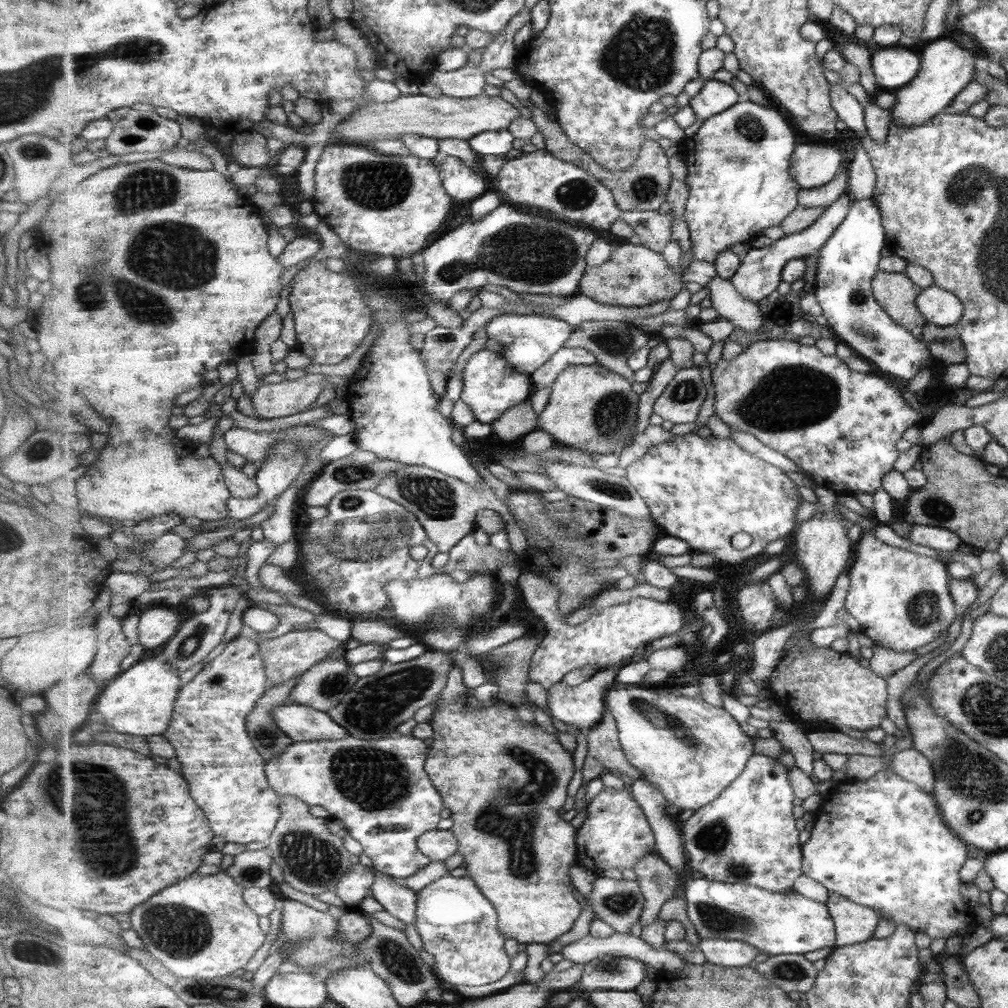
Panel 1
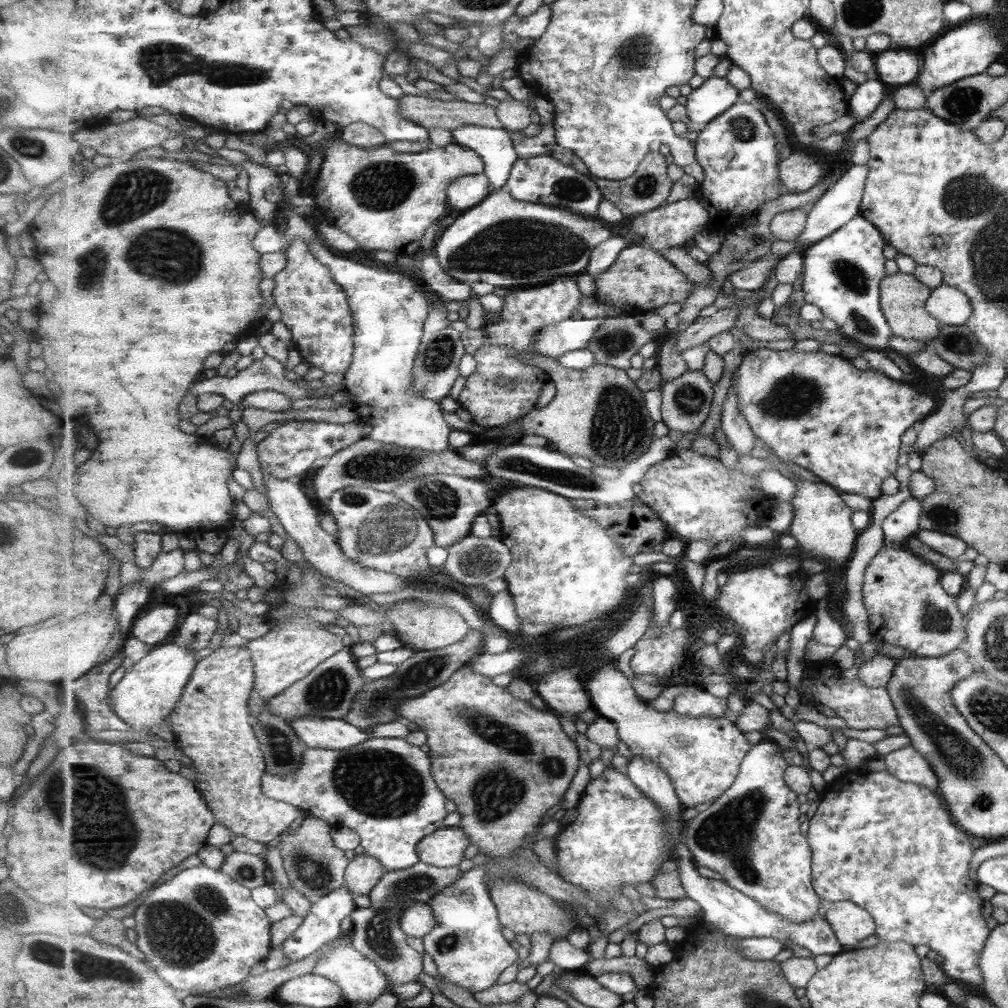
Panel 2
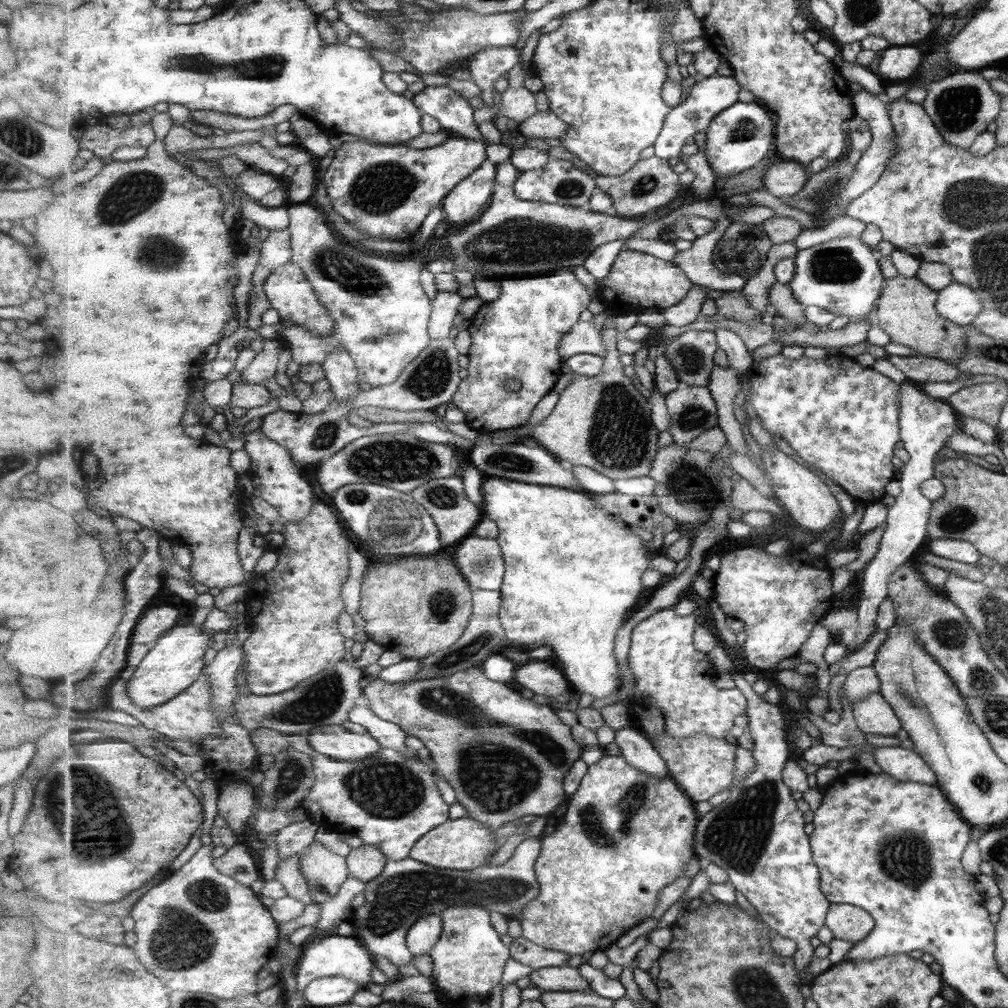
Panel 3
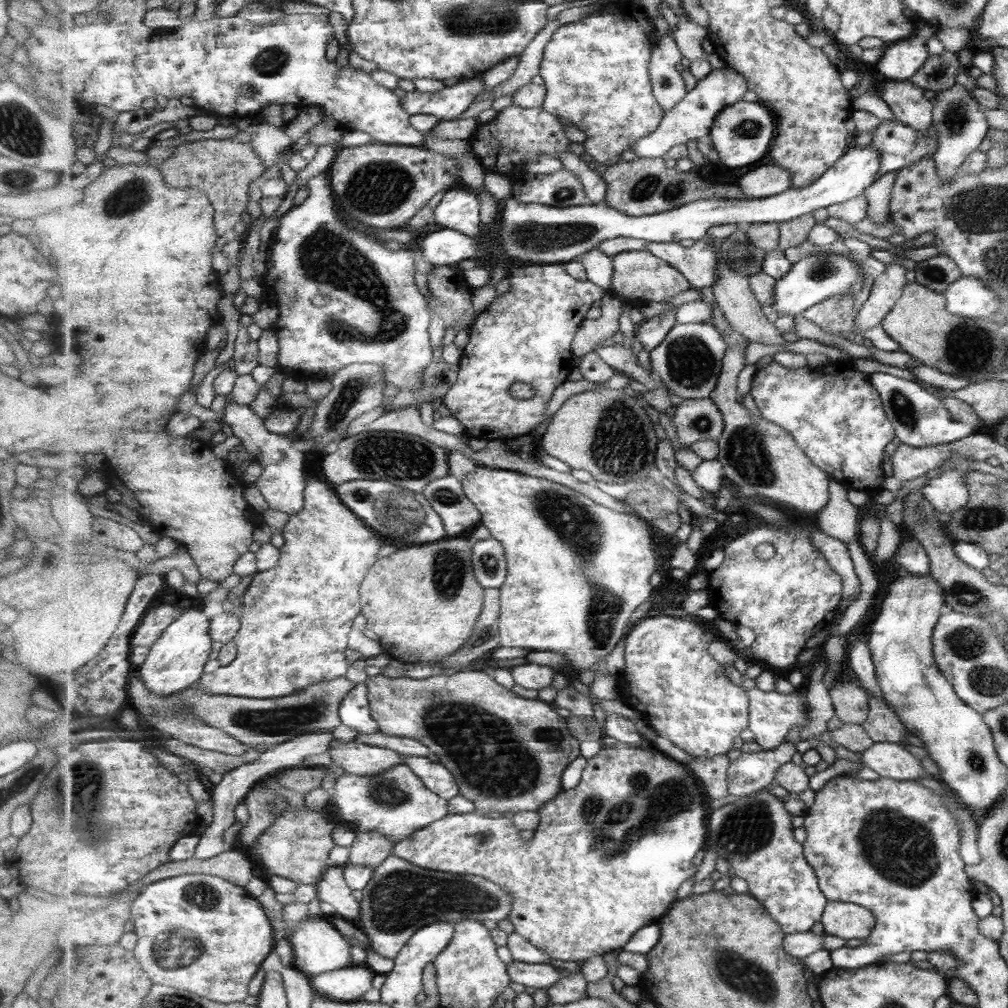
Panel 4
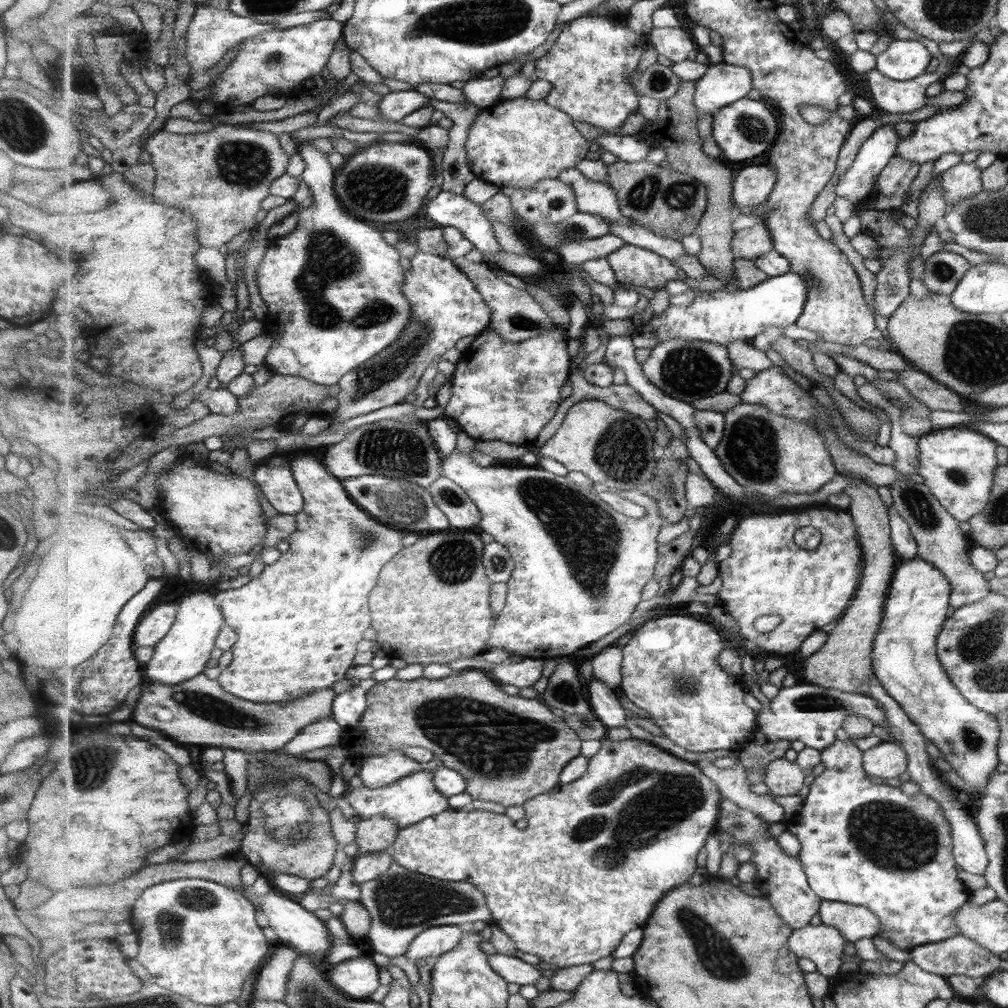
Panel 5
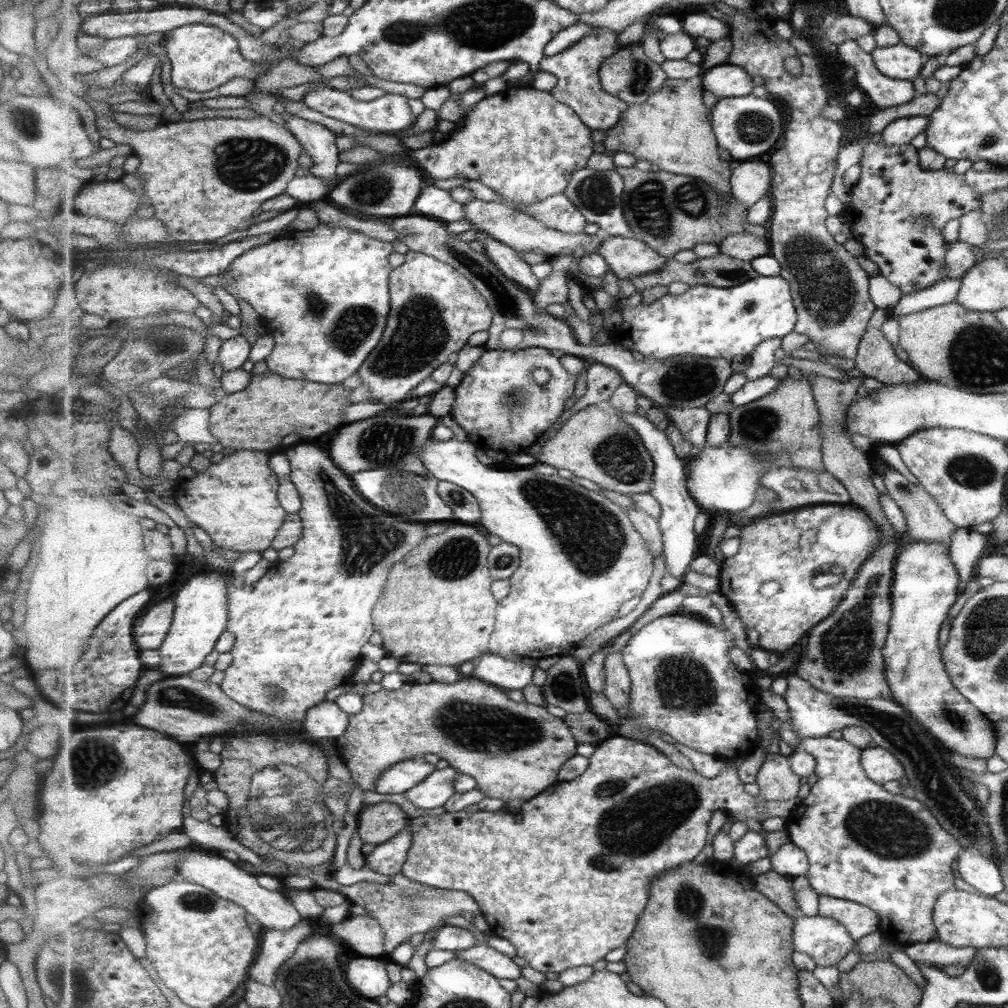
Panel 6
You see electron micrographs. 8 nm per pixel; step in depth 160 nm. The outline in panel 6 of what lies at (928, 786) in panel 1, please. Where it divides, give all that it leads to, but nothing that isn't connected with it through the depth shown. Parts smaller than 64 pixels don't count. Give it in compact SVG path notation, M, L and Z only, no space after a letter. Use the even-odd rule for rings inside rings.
M881 747L863 749L862 765L867 778L879 784L885 784L889 780L899 780L905 774L902 763L891 755L891 752Z

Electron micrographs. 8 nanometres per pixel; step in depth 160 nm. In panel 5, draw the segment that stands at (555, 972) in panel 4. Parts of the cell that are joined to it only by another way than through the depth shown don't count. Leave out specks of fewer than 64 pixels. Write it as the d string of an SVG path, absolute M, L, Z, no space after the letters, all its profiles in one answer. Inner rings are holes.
M494 953L489 956L489 963L493 970L500 974L509 983L520 984L535 984L541 976L541 971L533 967L516 956L507 956L506 954Z

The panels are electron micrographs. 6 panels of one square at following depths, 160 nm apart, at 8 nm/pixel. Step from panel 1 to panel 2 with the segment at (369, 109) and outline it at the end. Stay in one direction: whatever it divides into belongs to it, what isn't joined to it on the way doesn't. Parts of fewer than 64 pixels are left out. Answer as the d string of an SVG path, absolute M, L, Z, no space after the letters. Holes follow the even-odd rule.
M405 95L400 98L400 113L408 119L426 126L452 130L462 124L478 124L493 128L504 128L498 111L489 105L473 104L467 101L443 101L418 95Z

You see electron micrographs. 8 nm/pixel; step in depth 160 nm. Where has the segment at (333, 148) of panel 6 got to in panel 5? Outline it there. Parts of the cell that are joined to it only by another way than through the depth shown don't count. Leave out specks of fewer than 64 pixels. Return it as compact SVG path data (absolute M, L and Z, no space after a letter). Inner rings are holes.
M303 141L299 145L299 154L306 162L306 169L301 178L306 183L313 195L313 204L299 211L299 221L296 229L289 233L289 236L274 238L270 240L270 245L257 270L257 286L260 290L260 296L266 303L268 308L267 316L264 318L264 333L273 338L271 351L267 355L265 365L273 374L284 374L287 376L299 376L310 380L311 382L319 383L320 385L340 384L342 378L352 370L361 366L365 361L369 361L375 355L378 355L381 350L387 349L393 342L397 342L397 338L403 334L403 330L409 322L412 315L411 305L404 294L403 285L405 281L406 271L403 270L401 256L397 252L395 246L391 246L389 242L385 242L383 234L379 230L375 230L373 226L349 216L336 194L336 175L337 170L331 166L329 162L329 153L319 150L314 147L312 141Z

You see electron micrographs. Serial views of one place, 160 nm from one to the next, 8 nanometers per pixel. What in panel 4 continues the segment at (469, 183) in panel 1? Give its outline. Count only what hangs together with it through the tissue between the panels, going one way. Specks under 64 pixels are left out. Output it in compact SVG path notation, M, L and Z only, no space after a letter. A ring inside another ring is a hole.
M448 190L433 214L435 227L451 228L470 238L481 234L481 204L475 192Z

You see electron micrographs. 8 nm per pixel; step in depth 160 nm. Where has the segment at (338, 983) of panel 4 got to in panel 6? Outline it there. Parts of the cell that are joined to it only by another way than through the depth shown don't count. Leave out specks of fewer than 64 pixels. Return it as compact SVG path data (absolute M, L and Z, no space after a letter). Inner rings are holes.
M354 955L348 962L347 978L359 994L373 1000L379 996L385 996L391 988L387 959Z

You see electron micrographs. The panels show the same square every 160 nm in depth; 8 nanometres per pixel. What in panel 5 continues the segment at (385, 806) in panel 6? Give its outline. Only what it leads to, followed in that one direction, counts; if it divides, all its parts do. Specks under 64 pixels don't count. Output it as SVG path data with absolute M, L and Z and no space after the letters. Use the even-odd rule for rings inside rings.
M375 816L367 820L359 820L356 844L359 855L387 851L398 840L400 831L395 820L385 816Z

